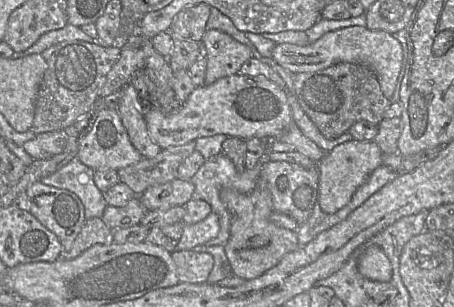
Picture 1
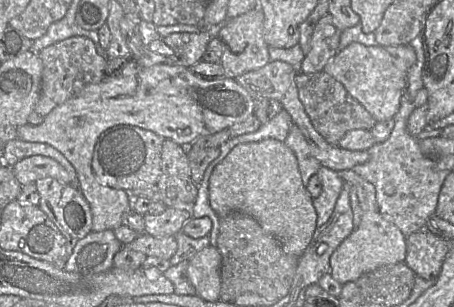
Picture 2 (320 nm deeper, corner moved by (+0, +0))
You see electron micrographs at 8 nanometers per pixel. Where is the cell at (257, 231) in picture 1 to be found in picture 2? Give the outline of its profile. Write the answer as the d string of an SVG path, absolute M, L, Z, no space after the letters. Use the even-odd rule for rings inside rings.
M273 138L238 144L231 149L210 175L208 198L219 217L232 211L252 216L266 233L280 242L286 253L298 257L317 227L313 198L303 185L297 158L284 142Z

